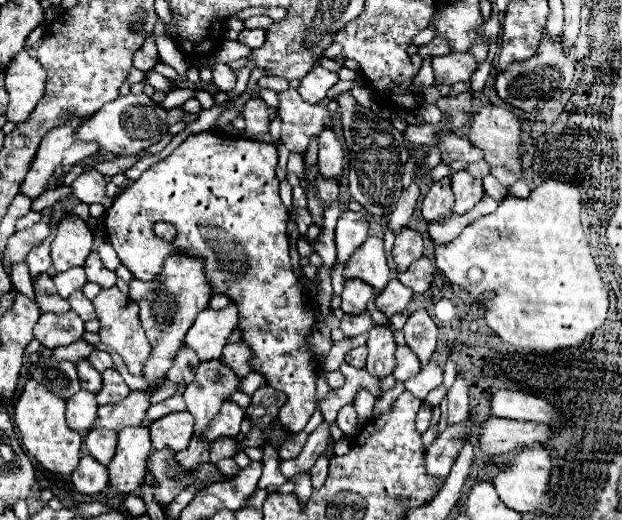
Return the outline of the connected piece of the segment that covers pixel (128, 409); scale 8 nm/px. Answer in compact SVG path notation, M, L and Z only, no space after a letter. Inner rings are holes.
M130 391L130 395L124 401L118 401L116 405L100 405L98 419L92 429L120 431L124 427L140 425L148 407L150 407L148 393Z

